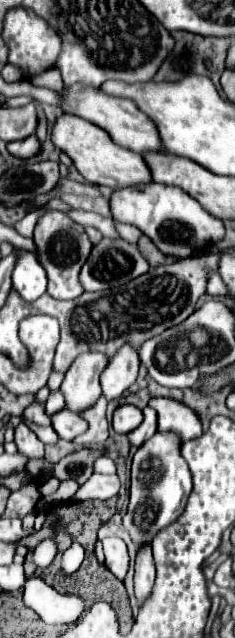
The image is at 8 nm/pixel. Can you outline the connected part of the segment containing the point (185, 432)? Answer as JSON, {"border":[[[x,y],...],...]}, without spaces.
{"border":[[[153,397],[149,405],[155,407],[159,415],[159,431],[177,431],[183,441],[195,439],[203,433],[199,415],[185,403],[171,397]]]}

